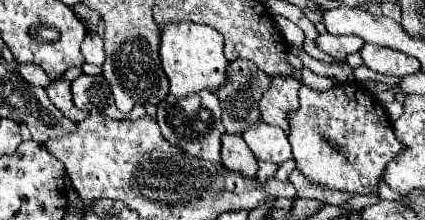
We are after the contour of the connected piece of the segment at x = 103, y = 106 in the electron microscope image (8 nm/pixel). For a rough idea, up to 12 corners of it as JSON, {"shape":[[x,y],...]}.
{"shape":[[81,75],[71,83],[81,111],[111,119],[139,119],[143,105],[122,113],[103,75]]}

